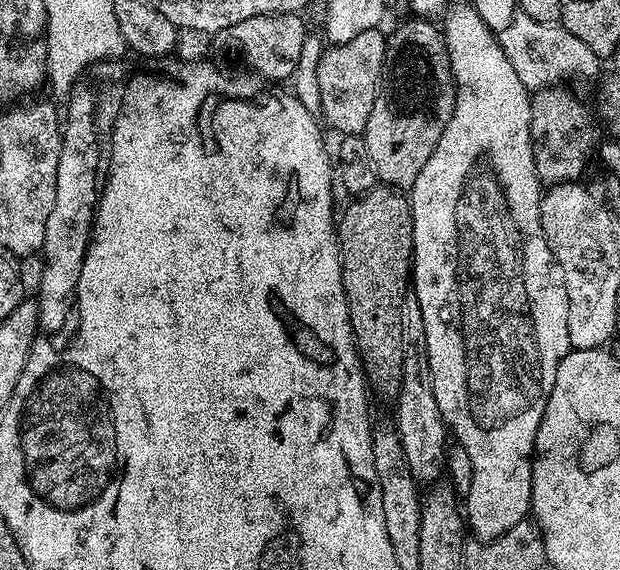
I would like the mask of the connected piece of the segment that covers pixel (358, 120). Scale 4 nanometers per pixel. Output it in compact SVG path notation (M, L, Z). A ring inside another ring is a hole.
M379 28L365 30L353 42L338 46L327 46L317 66L317 90L321 94L319 112L321 120L328 129L339 132L340 137L362 136L373 111L373 102L378 94L379 80L382 78L384 64L389 60L387 48L389 40L382 36Z

